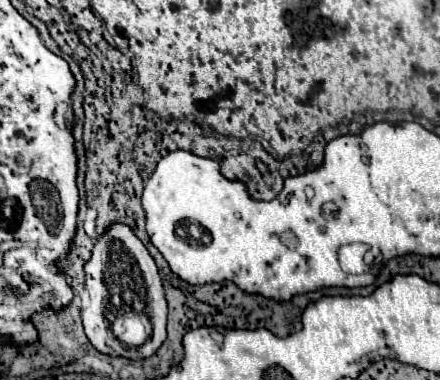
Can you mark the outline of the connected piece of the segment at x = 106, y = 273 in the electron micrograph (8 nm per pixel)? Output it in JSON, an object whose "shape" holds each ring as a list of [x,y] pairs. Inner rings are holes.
{"shape":[[[112,223],[100,233],[94,243],[92,257],[84,265],[86,291],[90,295],[90,305],[82,309],[82,323],[88,341],[108,355],[122,355],[128,359],[150,357],[166,339],[166,297],[158,267],[150,257],[144,243],[136,237],[134,229],[126,223]],[[124,305],[132,305],[136,313],[144,313],[152,323],[152,335],[142,347],[126,347],[112,333],[112,323],[124,315]]]}

